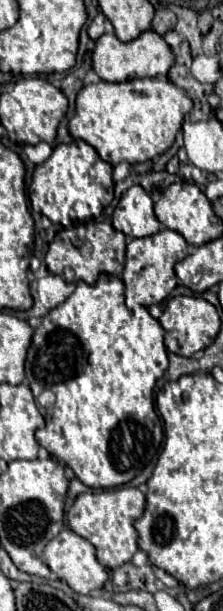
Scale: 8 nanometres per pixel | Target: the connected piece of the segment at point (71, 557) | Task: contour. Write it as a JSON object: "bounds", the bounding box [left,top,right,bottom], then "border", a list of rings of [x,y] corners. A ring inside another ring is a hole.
{"bounds":[42,529,108,595],"border":[[[62,529],[44,549],[42,553],[42,559],[44,563],[58,575],[58,579],[66,581],[76,593],[82,593],[82,595],[88,595],[96,589],[102,589],[102,585],[106,583],[108,579],[108,573],[106,569],[98,563],[96,559],[96,549],[90,541],[86,541],[84,537],[76,535],[74,531],[70,529]]]}

